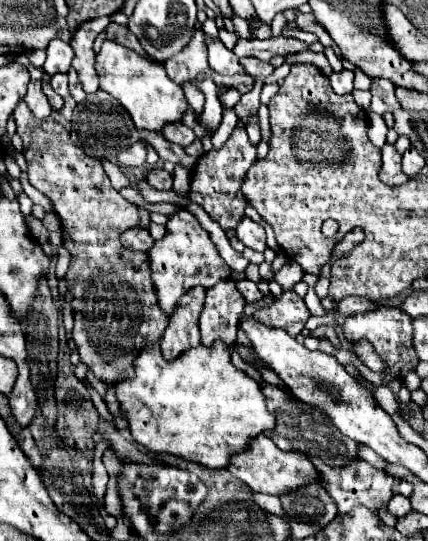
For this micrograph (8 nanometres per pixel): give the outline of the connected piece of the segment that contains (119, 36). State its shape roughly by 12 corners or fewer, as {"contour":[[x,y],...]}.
{"contour":[[111,22],[97,38],[93,50],[101,50],[105,38],[111,38],[137,54],[147,56],[139,40],[127,26]]}

